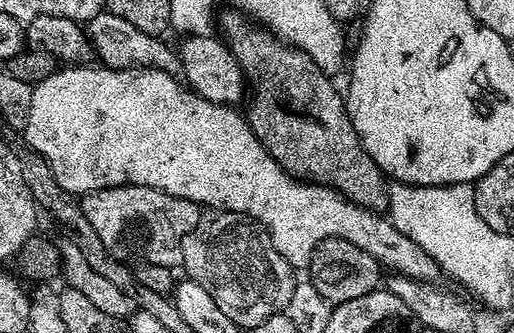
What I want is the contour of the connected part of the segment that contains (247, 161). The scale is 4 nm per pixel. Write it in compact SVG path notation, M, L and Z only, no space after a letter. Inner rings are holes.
M63 67L53 75L49 75L49 79L45 79L33 88L33 107L29 107L29 123L25 130L27 141L34 152L39 153L47 161L49 167L52 168L53 175L56 176L57 183L74 195L82 195L84 193L92 193L93 191L101 191L109 187L117 187L118 185L148 185L154 189L165 191L169 195L177 195L181 199L189 199L195 205L206 207L207 209L217 209L229 213L242 213L244 217L250 217L251 220L259 222L266 229L267 234L271 237L273 247L277 247L277 251L286 261L291 264L291 268L296 271L306 270L311 264L311 256L313 251L322 241L330 237L340 237L349 243L353 243L353 247L361 247L361 251L369 251L369 255L373 255L373 259L378 261L383 255L383 251L403 251L403 243L401 243L401 231L397 231L397 227L393 227L390 220L386 216L380 215L376 210L366 209L360 205L355 205L350 199L337 192L336 189L331 189L328 185L317 185L314 183L304 183L287 174L281 166L273 160L269 155L269 151L265 151L261 147L261 143L256 141L251 125L247 122L246 116L239 117L203 117L203 108L205 102L202 97L194 92L188 91L186 88L179 89L179 85L175 82L176 78L172 74L165 71L157 71L156 69L109 69L106 67L98 67L99 69L79 69L83 67Z

